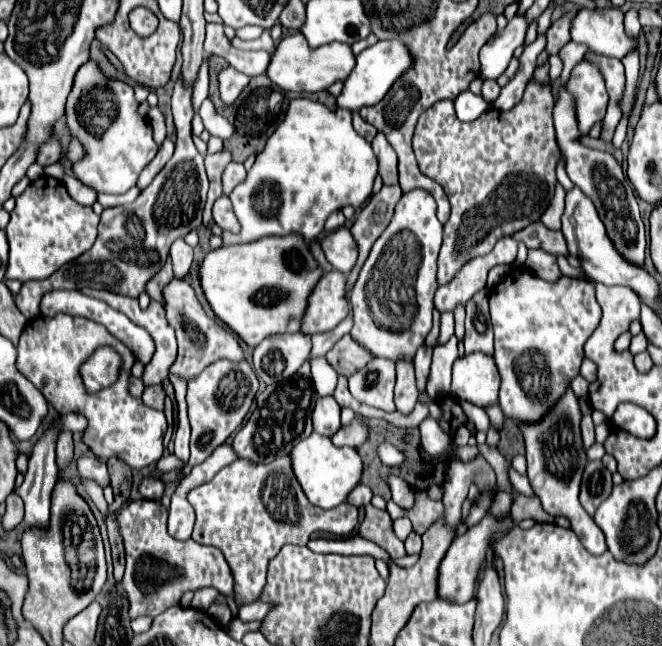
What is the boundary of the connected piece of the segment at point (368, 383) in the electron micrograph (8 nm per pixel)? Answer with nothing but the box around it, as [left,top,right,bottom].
[348,359,394,411]

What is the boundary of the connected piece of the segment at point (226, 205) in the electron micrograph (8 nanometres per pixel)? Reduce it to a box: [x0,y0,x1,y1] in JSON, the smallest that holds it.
[212,195,240,231]

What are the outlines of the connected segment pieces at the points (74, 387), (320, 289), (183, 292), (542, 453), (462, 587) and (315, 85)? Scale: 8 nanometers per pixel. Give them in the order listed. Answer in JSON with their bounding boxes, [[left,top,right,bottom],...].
[[16,315,166,469],[300,271,348,335],[162,277,244,381],[520,389,608,555],[438,515,514,603],[266,33,354,93]]

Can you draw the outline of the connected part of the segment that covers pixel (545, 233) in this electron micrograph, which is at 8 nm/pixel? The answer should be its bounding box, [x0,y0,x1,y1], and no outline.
[514,223,568,255]

